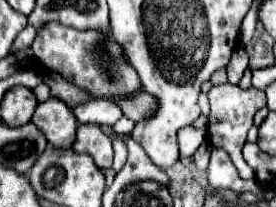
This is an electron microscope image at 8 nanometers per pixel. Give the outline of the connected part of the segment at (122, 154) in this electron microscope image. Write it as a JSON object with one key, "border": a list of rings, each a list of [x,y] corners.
{"border":[[[114,139],[114,169],[116,171],[120,171],[122,169],[122,165],[126,163],[126,157],[128,157],[128,149],[126,149],[126,145],[120,141],[120,139]]]}

